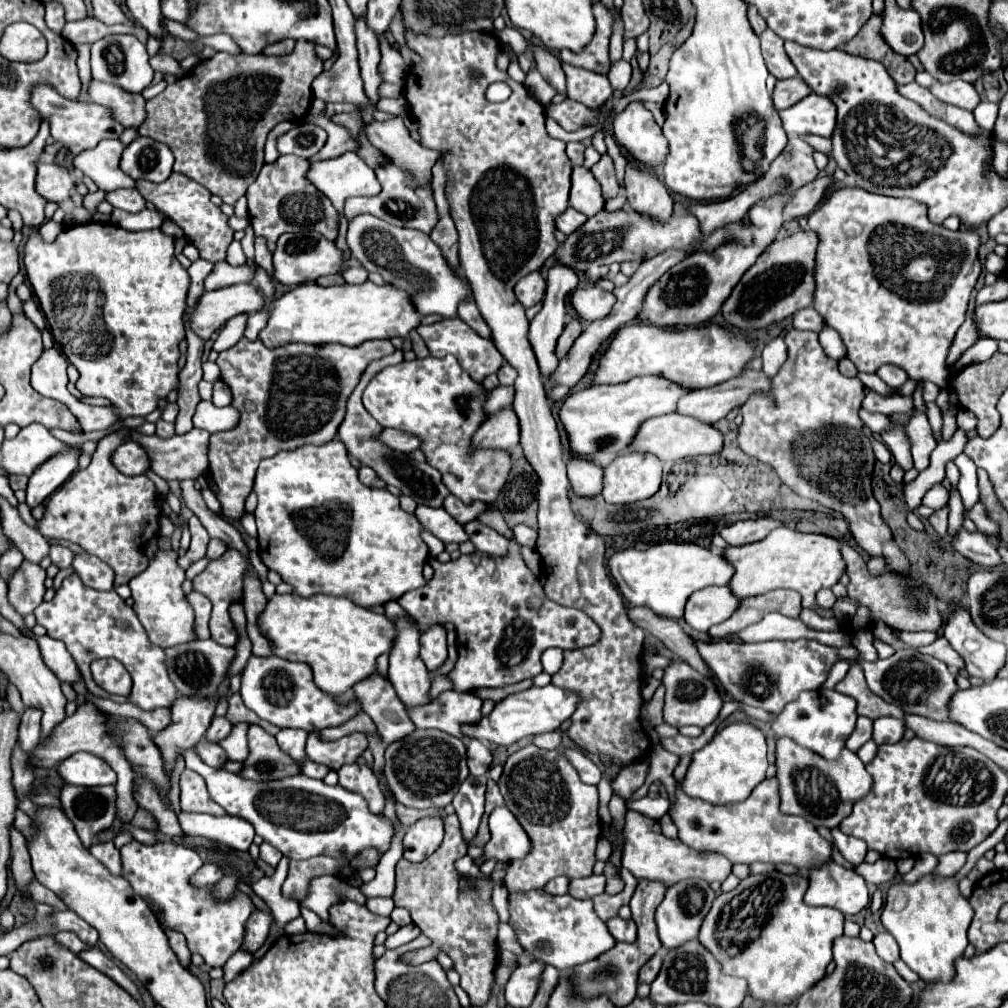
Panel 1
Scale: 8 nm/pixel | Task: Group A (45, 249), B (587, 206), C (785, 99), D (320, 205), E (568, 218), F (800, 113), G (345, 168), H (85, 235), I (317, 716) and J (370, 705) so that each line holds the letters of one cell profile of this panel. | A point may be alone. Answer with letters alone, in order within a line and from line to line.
A H
B
C
D
E
F
G
I
J

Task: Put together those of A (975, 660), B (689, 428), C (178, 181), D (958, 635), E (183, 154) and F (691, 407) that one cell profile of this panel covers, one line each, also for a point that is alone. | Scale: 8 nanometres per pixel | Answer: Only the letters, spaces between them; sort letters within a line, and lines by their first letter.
A D
B
C
E
F

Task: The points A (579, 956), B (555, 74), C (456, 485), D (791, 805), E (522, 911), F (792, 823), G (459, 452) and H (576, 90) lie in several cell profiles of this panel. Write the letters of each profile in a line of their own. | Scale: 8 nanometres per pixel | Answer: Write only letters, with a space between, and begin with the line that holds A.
A E
B
C G
D
F
H

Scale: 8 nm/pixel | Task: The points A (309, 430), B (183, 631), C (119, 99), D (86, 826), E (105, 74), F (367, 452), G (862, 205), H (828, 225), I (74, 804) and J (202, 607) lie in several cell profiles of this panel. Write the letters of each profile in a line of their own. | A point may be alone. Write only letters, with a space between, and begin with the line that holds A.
A
B
C
D I
E
F
G H
J

